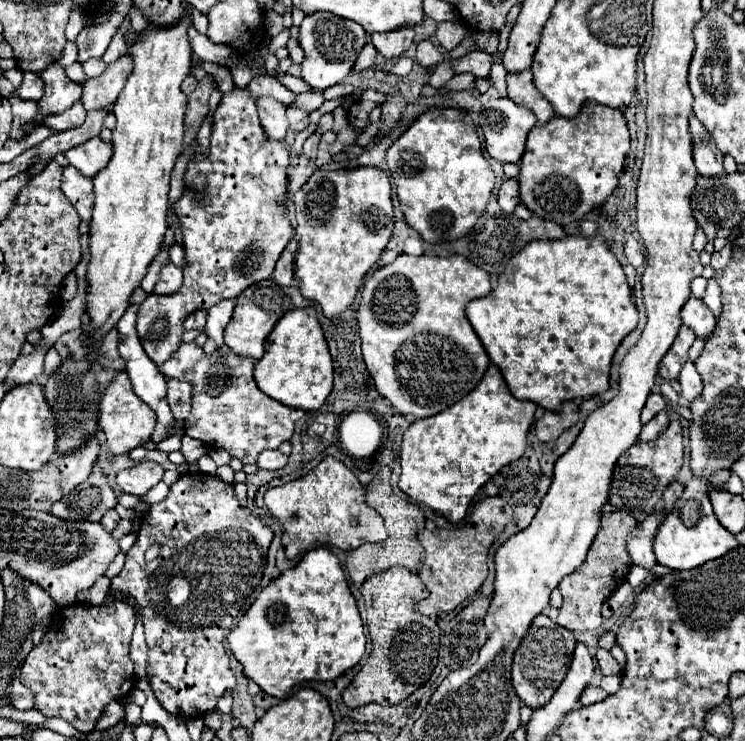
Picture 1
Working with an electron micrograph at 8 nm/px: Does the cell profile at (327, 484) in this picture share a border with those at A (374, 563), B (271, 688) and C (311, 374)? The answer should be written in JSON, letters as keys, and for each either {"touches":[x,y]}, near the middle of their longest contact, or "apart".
{"A":{"touches":[382,520]},"B":{"touches":[313,547]},"C":"apart"}

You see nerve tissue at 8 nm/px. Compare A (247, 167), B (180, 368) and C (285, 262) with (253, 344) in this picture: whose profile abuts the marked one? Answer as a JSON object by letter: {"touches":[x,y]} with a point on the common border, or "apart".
{"A":{"touches":[253,284]},"B":{"touches":[238,353]},"C":{"touches":[276,282]}}

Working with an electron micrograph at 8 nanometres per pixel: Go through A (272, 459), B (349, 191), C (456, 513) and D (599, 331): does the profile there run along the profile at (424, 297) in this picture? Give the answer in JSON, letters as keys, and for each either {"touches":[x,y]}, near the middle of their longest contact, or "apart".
{"A":"apart","B":{"touches":[365,278]},"C":{"touches":[457,400]},"D":{"touches":[474,328]}}

